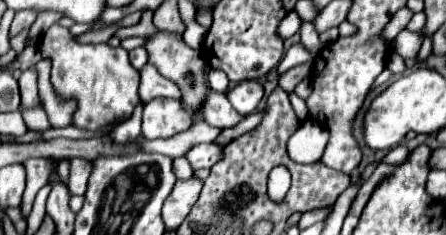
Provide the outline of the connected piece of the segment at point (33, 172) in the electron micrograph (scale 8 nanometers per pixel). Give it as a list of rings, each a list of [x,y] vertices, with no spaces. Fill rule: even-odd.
[[[28,159],[28,161],[24,161],[24,167],[26,167],[26,191],[24,191],[24,197],[20,203],[20,213],[26,219],[32,211],[36,193],[52,177],[52,163],[48,159]]]

